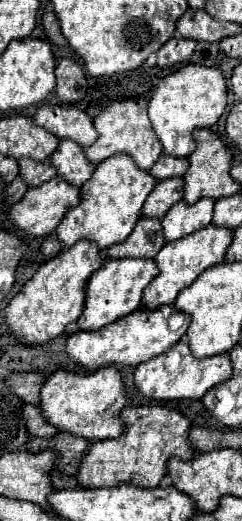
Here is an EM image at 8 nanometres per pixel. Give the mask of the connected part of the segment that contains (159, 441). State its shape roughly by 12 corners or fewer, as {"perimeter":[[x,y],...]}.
{"perimeter":[[127,406],[123,434],[93,442],[81,486],[155,488],[169,458],[191,460],[191,422]]}

